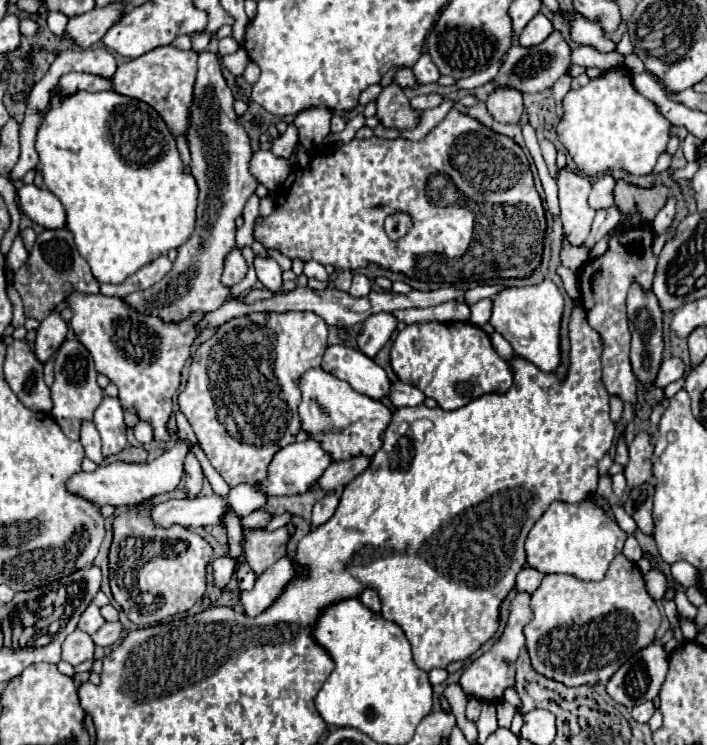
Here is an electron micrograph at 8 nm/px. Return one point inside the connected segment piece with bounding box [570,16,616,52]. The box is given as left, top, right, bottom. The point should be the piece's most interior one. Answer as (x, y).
(583, 31)

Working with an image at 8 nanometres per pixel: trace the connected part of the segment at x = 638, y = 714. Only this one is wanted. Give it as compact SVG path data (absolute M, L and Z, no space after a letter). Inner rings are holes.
M644 702L644 704L640 704L640 706L636 706L634 710L632 710L632 718L636 720L636 722L648 722L650 718L652 718L652 714L654 714L654 704L652 702Z

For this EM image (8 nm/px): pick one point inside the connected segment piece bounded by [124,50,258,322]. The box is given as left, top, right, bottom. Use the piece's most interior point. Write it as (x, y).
(220, 149)

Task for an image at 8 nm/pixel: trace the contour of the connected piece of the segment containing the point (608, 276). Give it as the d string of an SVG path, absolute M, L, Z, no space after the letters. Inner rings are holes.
M632 212L622 218L630 226L616 226L608 238L608 250L598 256L590 258L578 272L578 290L580 302L586 310L588 324L602 336L604 352L602 352L602 382L610 396L618 396L622 402L636 404L636 378L630 370L630 332L628 332L628 316L626 316L626 296L632 284L638 284L642 290L652 290L654 270L658 256L652 252L654 244L654 230L650 224L642 222L640 212Z

